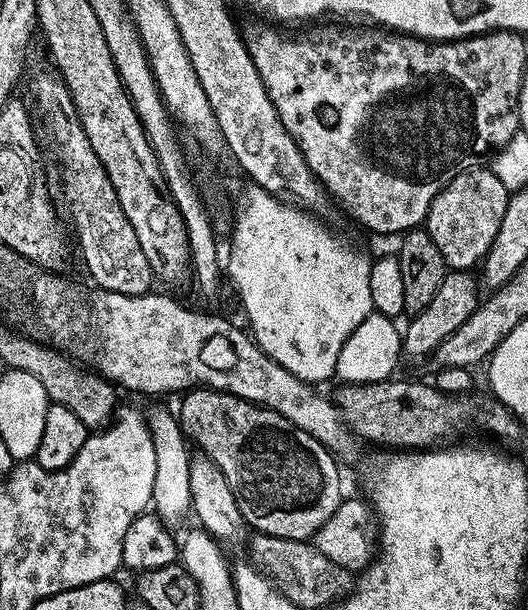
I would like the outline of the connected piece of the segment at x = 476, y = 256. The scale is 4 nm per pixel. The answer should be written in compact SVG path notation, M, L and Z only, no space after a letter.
M493 169L464 171L450 178L449 186L431 205L427 220L431 241L439 245L446 268L454 272L472 272L476 263L476 267L484 264L503 226L511 196Z

